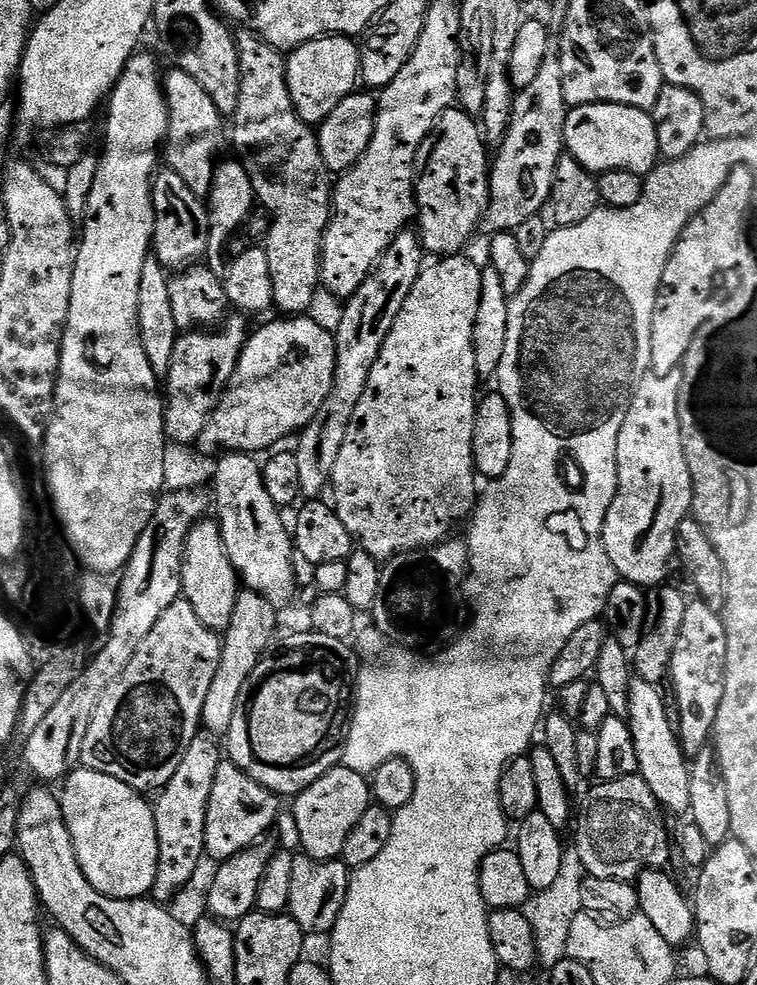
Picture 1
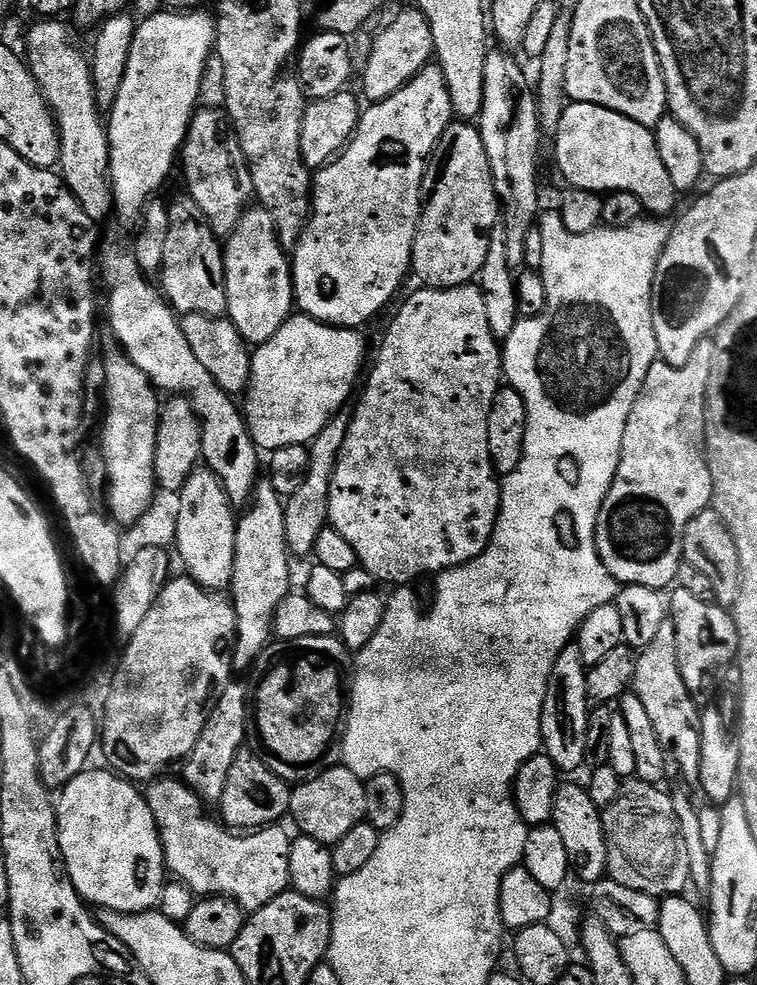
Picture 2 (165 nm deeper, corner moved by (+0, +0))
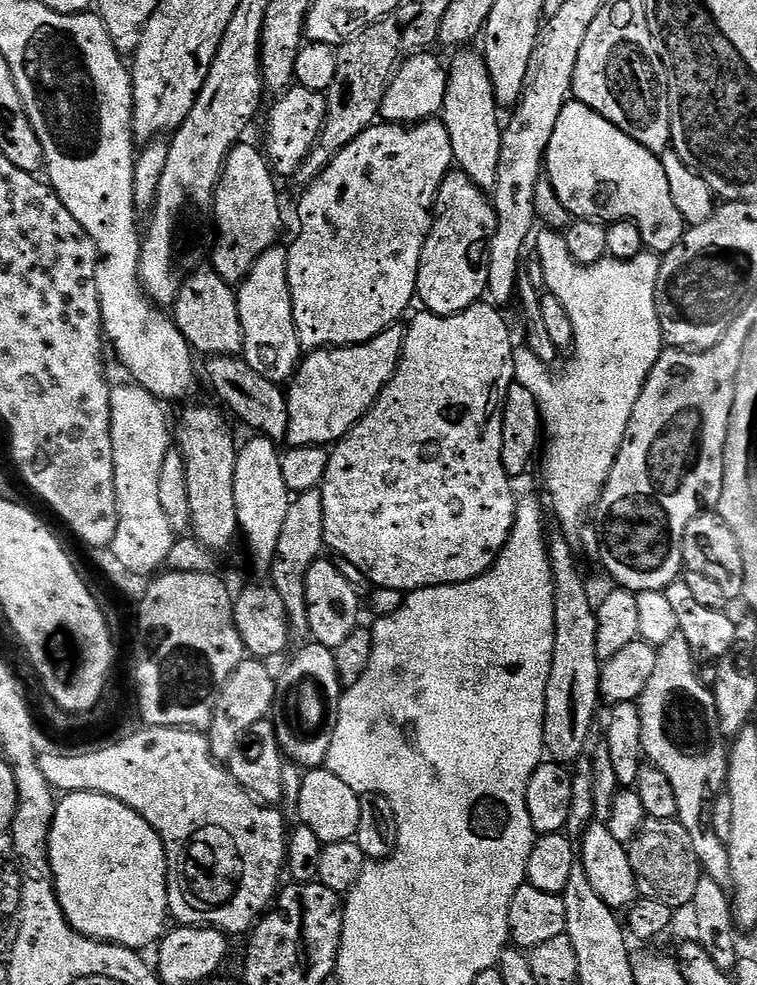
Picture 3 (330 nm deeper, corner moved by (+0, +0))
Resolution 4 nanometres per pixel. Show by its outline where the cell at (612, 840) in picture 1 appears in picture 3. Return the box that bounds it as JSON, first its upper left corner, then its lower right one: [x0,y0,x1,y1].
[627,819,702,910]

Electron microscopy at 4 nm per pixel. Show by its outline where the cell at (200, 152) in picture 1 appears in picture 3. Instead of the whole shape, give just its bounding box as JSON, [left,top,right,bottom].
[210,142,280,286]

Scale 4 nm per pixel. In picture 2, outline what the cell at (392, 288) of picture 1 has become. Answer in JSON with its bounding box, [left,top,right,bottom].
[284,410,350,557]

